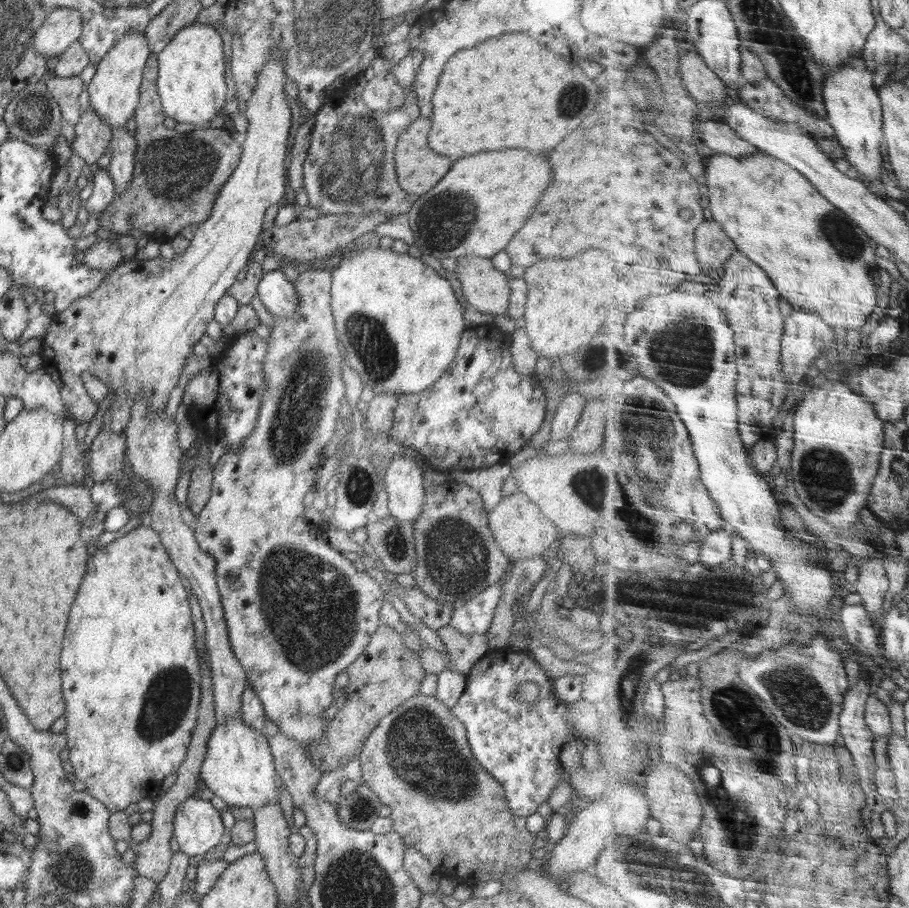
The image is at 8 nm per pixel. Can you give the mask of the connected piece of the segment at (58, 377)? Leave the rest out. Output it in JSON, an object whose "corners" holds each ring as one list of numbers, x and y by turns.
{"corners":[[275,48,271,58,256,75,256,87,252,97,246,101,248,129,246,135,240,138,243,148,240,162,221,187,210,216,200,224,187,249,170,260,162,257,124,260,106,273,96,290,72,301,68,308,52,316,47,335,42,338,41,353,44,370,58,385,68,410,67,420,79,424,90,423,98,410,97,400,92,400,85,392,82,379,85,373,99,378,109,388,109,392,114,390,116,394,114,403,104,415,102,430,122,434,130,422,131,406,138,397,149,400,148,422,154,422,159,412,166,408,170,392,178,384,186,359,201,336,206,334,206,325,214,318,216,304,236,282,236,275,248,264,256,242,261,239,266,209,280,203,286,192,287,166,284,160,288,152,288,132,292,128,292,112,284,94,287,81,290,82,290,79,285,74,281,50]]}

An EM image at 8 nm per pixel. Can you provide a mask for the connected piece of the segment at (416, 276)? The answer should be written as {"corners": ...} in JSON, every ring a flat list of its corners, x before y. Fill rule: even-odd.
{"corners":[[365,245,364,249,360,249,355,253,351,251,345,252,338,268,331,273,331,307,335,318,335,327,338,331,340,348,344,350,350,366,357,372,364,386,371,386,377,395,378,393,419,393,430,388,447,370,449,364,457,356,457,348,461,341,464,329,464,317,460,302,456,299,452,286,446,278,443,278,432,267,425,265,420,258,412,257,408,253,400,254,392,249,382,249,382,247,373,248]]}

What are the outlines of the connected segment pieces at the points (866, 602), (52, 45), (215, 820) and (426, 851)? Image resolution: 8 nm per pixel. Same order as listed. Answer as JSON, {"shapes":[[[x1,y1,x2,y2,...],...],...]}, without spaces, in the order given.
{"shapes":[[[878,556,866,561,856,561,859,566,859,579,854,584,863,597,863,605,868,609,873,620,888,613,890,605,886,594,891,590,891,581,886,572,883,559]],[[56,8,48,14,46,21,35,34,34,48,37,55,44,57,47,61,54,55,60,56,70,44,76,42,82,34,82,18,80,12,74,8]],[[191,795,179,804,178,810,173,815,173,836,178,841,179,850,189,856,198,856,218,849,225,828,220,812,211,805,209,800]],[[420,693,416,696,412,696,412,698,409,698,408,700,405,700,402,704,400,704,399,708,392,710,388,716,384,716,384,719,380,720,380,723,376,725,371,734,368,735,368,738,362,747,361,753,357,756,357,758,359,758,362,767,362,778,364,779,364,783,370,787,370,790,372,790,372,792,375,792,375,794,378,795,378,798,382,804,386,804,386,806,389,806,391,808,392,813,389,818,391,820,393,830,402,837,405,845,410,845,413,849,416,849,432,866,435,866,438,869,438,872,454,872,454,870,456,870,456,866,458,866,460,862,472,860,470,864,472,864,472,866,476,864,478,883,489,880,500,880,500,878,502,878,504,875,507,875,510,871,515,871,516,869,525,869,528,866,528,863,532,858,532,853,535,851,532,847,534,846,536,835,535,833,531,833,528,831,528,829,526,829,526,817,516,816,515,814,512,814,512,811,509,809,507,803,507,798,504,796,503,786,489,772,486,772,484,768,482,768,482,765,476,760,476,757,472,754,466,733,467,730,465,729,464,724,460,723,460,720,456,719,456,717,452,715,452,710,448,709,448,707,445,704,442,704,442,702,440,702,434,695,427,696]]]}

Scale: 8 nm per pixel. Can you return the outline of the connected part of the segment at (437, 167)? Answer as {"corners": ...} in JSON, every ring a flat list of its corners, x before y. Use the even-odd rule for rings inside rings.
{"corners":[[416,117,410,123,404,134,397,140,396,153,394,155,395,171,400,188,410,195,426,194,430,188,434,188,440,178,450,170,450,160,448,156,440,156,428,148,426,136,430,132,430,120,428,118],[420,118,420,120,416,120]]}

